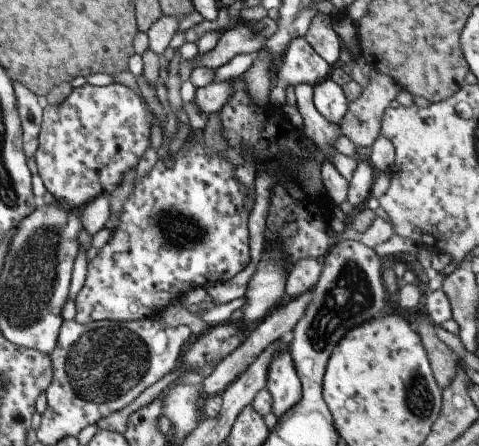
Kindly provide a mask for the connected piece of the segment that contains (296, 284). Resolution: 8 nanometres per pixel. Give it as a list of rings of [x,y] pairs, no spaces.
[[[304,257],[287,268],[284,292],[293,298],[309,292],[317,283],[321,264],[313,257]]]

